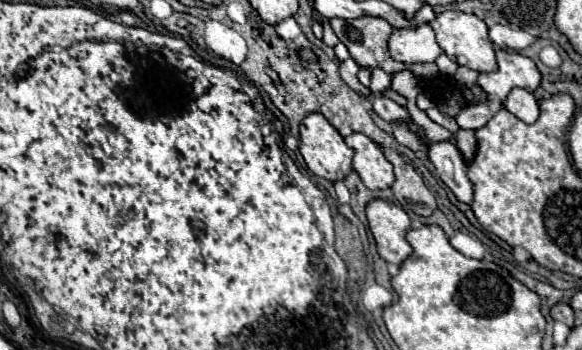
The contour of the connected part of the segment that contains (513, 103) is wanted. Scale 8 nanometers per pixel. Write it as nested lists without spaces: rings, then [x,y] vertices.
[[[519,87],[511,89],[505,101],[505,109],[509,109],[513,115],[517,115],[525,123],[535,123],[539,117],[537,99],[533,97],[533,93],[529,93],[527,89],[519,89]]]

